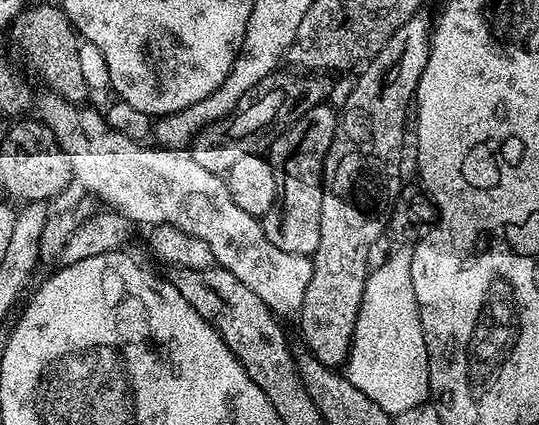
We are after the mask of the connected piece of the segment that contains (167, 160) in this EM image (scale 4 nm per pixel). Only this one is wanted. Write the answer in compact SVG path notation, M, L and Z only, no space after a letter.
M52 91L45 94L40 101L39 120L50 127L54 139L58 139L62 151L66 151L77 186L80 184L82 188L101 197L109 210L121 213L132 223L141 221L145 227L173 225L192 237L202 239L210 247L213 262L219 268L230 271L230 275L242 279L242 283L246 283L246 287L250 287L250 291L254 291L254 295L258 295L258 299L262 299L262 303L266 303L268 310L276 314L277 318L285 319L291 313L292 316L299 314L306 287L310 287L311 257L294 255L290 251L282 251L282 247L274 247L274 243L266 239L263 224L254 215L246 215L246 211L242 211L242 207L230 199L227 180L221 174L206 171L202 163L192 158L191 152L162 149L128 138L108 125L100 109L87 109L87 104L70 102Z

